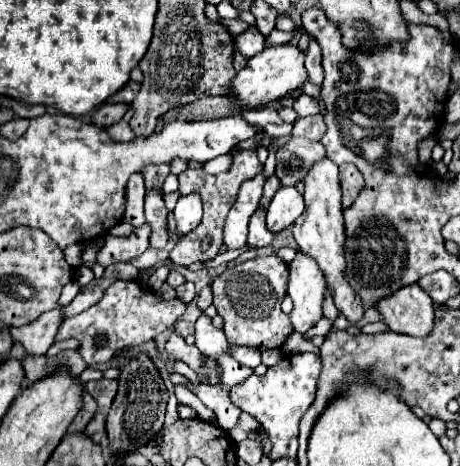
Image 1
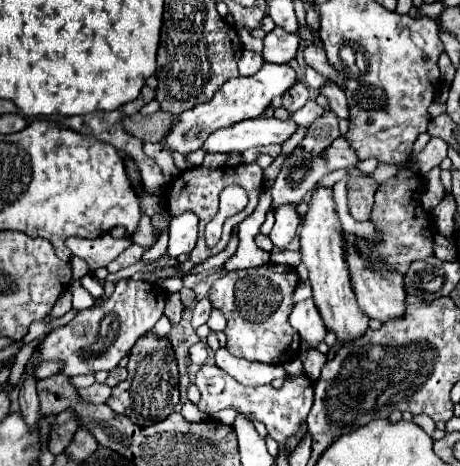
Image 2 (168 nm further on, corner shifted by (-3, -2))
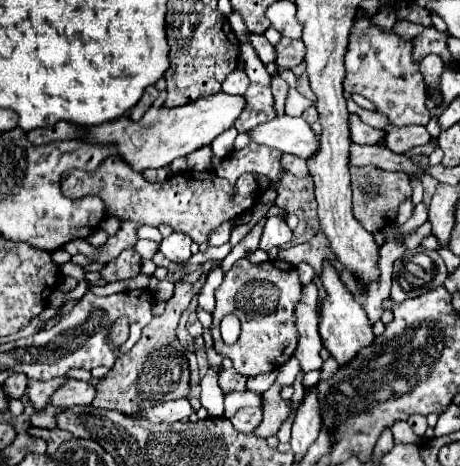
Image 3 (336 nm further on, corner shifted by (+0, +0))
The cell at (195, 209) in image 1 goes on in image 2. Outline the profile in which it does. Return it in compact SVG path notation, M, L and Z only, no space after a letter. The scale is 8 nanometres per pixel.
M183 213L171 219L169 227L169 257L181 257L193 251L197 243L197 223L199 219L193 213Z

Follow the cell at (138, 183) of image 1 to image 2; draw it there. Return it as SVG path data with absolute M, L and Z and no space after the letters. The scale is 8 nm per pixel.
M147 215L141 217L141 223L139 223L139 231L133 235L133 241L139 243L143 249L151 247L155 241L157 241L157 235L153 231L153 225L151 225L151 219Z

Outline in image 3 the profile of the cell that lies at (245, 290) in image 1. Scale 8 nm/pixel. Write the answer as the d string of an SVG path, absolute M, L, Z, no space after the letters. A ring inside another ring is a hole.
M248 259L236 261L234 267L224 275L222 285L216 289L216 309L212 315L214 349L220 355L230 357L234 369L246 377L280 369L292 357L298 343L294 307L296 301L300 301L300 291L302 285L298 281L298 271L294 265L288 265L286 261L266 261L260 265L254 265ZM228 313L234 313L240 319L242 333L234 345L222 347L220 321Z

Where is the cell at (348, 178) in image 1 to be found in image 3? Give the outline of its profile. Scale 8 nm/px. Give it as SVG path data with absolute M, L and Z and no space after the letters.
M350 167L352 175L352 203L354 203L354 217L360 221L360 225L376 233L388 225L394 223L398 205L412 195L412 187L408 181L408 175L402 171L384 171L378 167Z

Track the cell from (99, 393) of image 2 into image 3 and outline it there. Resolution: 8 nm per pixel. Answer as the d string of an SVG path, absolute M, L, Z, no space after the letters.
M70 379L50 397L50 405L60 405L60 407L90 405L94 397L96 397L96 389L92 385L78 379Z

